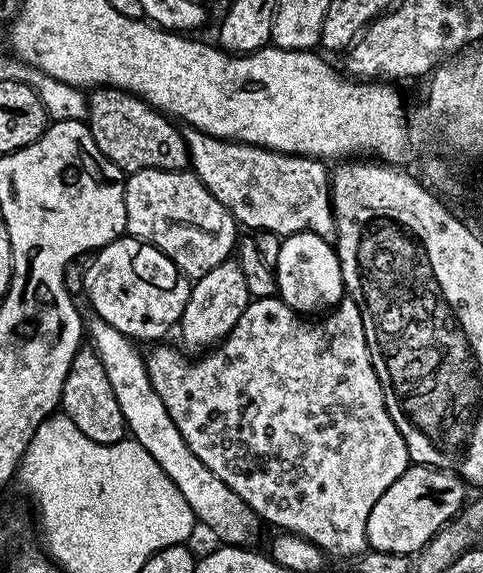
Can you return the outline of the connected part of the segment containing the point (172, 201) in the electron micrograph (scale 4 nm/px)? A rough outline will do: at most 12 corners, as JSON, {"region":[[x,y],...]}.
{"region":[[191,170],[124,180],[127,234],[189,280],[229,262],[236,218]]}

